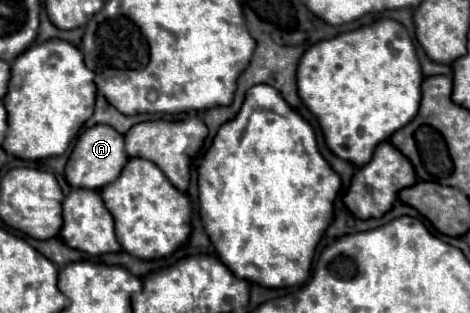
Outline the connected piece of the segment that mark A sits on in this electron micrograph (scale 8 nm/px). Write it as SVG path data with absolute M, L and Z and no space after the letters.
M94 125L90 129L86 129L74 149L72 149L72 155L66 163L66 181L78 189L102 189L104 185L108 185L110 181L114 181L118 177L118 173L124 169L128 161L128 155L124 151L124 137L112 129L110 125Z

